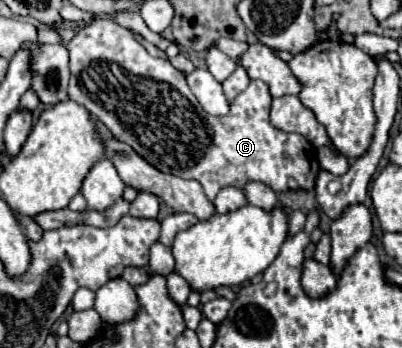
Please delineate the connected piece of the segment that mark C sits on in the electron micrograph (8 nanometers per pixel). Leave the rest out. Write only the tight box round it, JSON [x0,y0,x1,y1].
[66,18,320,200]

